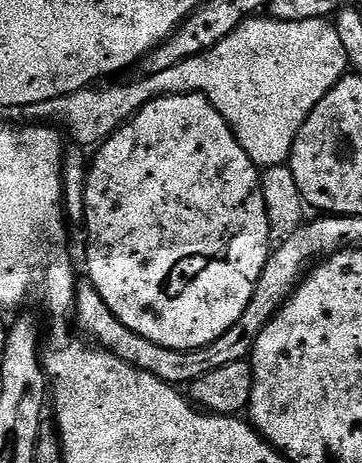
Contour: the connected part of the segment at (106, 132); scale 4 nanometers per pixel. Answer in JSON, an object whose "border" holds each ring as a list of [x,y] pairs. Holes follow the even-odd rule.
{"border":[[[250,17],[211,49],[192,55],[187,61],[179,61],[179,65],[171,65],[171,69],[163,69],[163,73],[141,75],[134,83],[121,83],[118,87],[105,87],[102,91],[86,89],[51,101],[39,101],[24,108],[23,115],[29,118],[26,120],[37,125],[45,125],[52,121],[63,128],[68,138],[69,135],[73,138],[72,142],[76,146],[93,149],[111,138],[117,128],[133,119],[135,113],[143,109],[143,105],[168,95],[199,94],[216,109],[223,121],[227,121],[233,136],[237,138],[239,145],[243,145],[247,157],[251,157],[257,168],[280,167],[288,164],[289,155],[293,152],[293,142],[299,129],[305,124],[306,117],[315,109],[317,102],[329,92],[330,84],[338,77],[344,76],[346,71],[343,45],[337,41],[337,29],[332,22],[314,21],[306,25],[268,17]],[[305,63],[309,63],[310,69],[317,71],[318,77],[325,83],[305,83]]]}

